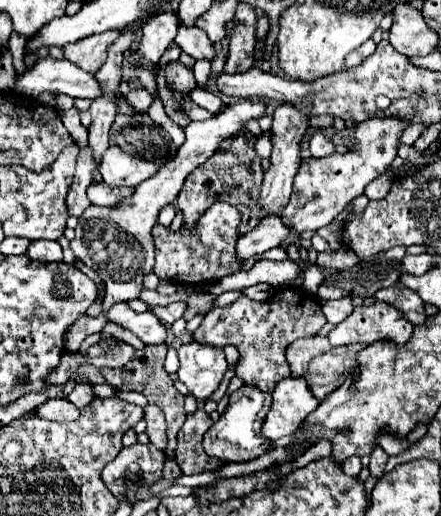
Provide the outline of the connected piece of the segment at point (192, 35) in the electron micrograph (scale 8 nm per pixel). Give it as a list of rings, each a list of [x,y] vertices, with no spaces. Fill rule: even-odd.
[[[179,19],[179,31],[175,37],[175,43],[189,55],[193,55],[195,59],[213,59],[215,49],[213,43],[209,41],[207,33],[203,29],[199,29],[197,25],[187,27],[183,25],[183,21]]]

